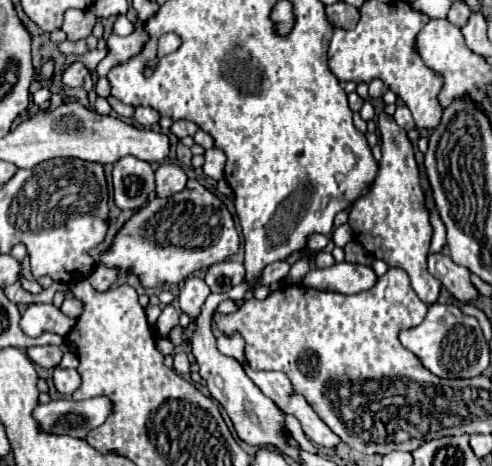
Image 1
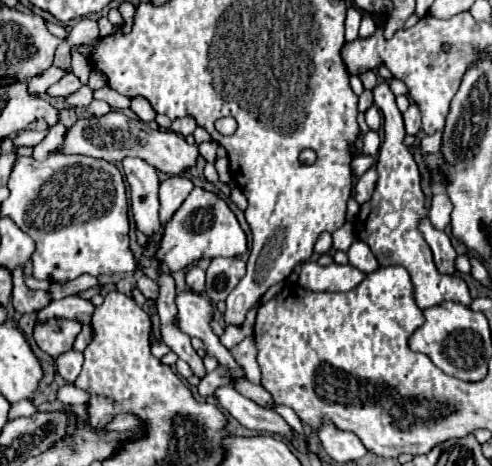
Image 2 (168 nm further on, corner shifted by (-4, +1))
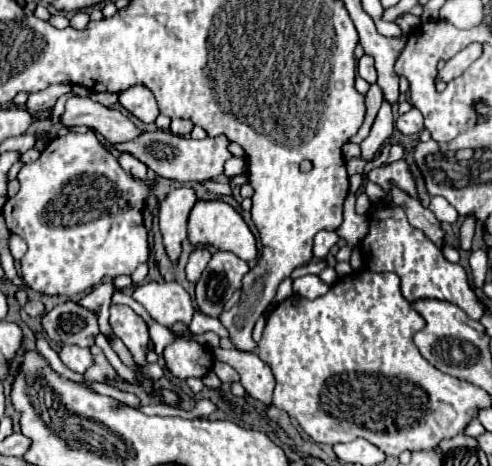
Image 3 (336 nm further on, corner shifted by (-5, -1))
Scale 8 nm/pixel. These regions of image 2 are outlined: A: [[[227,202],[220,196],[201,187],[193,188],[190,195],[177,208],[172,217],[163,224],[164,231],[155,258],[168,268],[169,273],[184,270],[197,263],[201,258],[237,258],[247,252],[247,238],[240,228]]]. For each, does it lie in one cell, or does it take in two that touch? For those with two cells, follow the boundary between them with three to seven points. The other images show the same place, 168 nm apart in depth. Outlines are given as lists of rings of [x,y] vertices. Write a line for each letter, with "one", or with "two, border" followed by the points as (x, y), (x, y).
A: one

